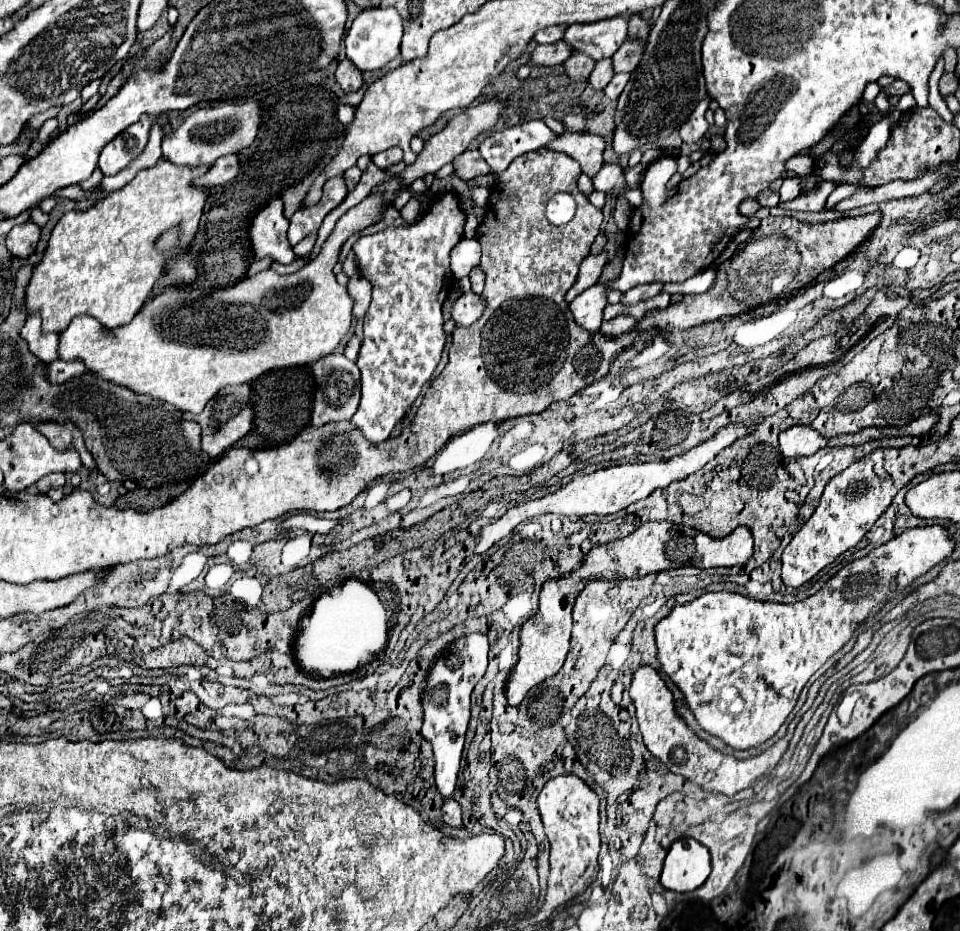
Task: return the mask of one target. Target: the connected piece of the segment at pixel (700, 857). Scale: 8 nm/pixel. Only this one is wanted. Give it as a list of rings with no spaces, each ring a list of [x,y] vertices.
[[[678,838],[664,860],[660,884],[672,892],[692,892],[706,882],[708,874],[708,850],[692,838]]]

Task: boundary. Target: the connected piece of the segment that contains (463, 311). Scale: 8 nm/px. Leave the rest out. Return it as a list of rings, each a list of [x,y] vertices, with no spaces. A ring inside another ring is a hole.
[[[468,292],[468,294],[462,294],[454,308],[452,308],[452,318],[456,322],[456,326],[472,326],[484,312],[486,308],[486,302],[480,294],[474,294],[474,292]]]

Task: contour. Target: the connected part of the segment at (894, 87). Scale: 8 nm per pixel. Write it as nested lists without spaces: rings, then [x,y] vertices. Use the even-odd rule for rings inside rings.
[[[894,80],[894,82],[892,82],[890,86],[886,86],[882,92],[888,94],[888,96],[892,96],[892,94],[896,94],[896,96],[904,96],[904,94],[910,92],[910,86],[908,86],[904,80]]]

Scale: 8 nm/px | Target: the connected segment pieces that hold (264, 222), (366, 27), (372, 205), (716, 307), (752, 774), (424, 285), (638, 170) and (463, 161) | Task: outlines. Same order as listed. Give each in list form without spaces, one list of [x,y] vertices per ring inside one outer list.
[[[280,198],[270,200],[248,226],[248,240],[254,260],[272,258],[280,264],[292,264],[296,254],[286,238],[288,220],[284,216],[284,202]]]
[[[366,8],[356,16],[344,38],[346,56],[358,66],[358,70],[374,72],[384,68],[392,58],[398,56],[400,40],[402,40],[402,18],[394,8]]]
[[[400,182],[378,184],[372,194],[362,200],[358,206],[350,208],[336,224],[334,232],[328,236],[320,254],[308,262],[302,270],[278,276],[272,270],[258,272],[256,276],[238,282],[232,288],[222,288],[214,292],[202,292],[200,288],[166,288],[152,302],[148,302],[134,320],[118,330],[106,330],[96,318],[82,314],[72,318],[68,330],[60,334],[58,352],[64,360],[80,358],[86,368],[114,384],[126,386],[138,394],[148,394],[156,400],[168,402],[182,412],[200,414],[206,402],[224,386],[236,386],[252,382],[260,374],[286,368],[286,366],[308,366],[320,358],[334,352],[342,342],[352,322],[354,300],[344,286],[340,286],[332,274],[332,268],[338,260],[340,248],[348,236],[374,224],[380,218],[380,210],[386,208],[394,194],[400,190]]]
[[[718,268],[718,278],[716,282],[712,284],[712,288],[704,294],[698,294],[698,296],[684,296],[682,302],[678,304],[670,304],[668,308],[664,310],[656,310],[656,312],[650,312],[644,320],[638,322],[638,330],[650,330],[650,328],[664,328],[664,330],[686,330],[686,328],[692,328],[692,326],[698,326],[698,324],[704,324],[704,322],[712,322],[712,320],[718,320],[722,316],[734,316],[736,314],[736,299],[728,292],[728,274],[724,268]]]
[[[642,666],[634,674],[634,680],[630,686],[630,698],[636,706],[636,720],[640,724],[640,732],[648,752],[654,758],[658,758],[670,772],[684,776],[686,780],[690,780],[692,784],[698,784],[706,792],[720,792],[726,796],[734,796],[736,792],[750,788],[760,776],[774,770],[774,766],[786,752],[788,742],[792,738],[792,734],[786,732],[786,736],[778,740],[774,746],[764,750],[760,756],[754,756],[748,760],[736,760],[734,756],[712,750],[676,716],[672,692],[666,688],[666,682],[658,676],[658,672],[650,666]]]
[[[444,192],[432,198],[430,208],[420,214],[414,224],[384,228],[372,236],[358,238],[352,246],[358,260],[358,272],[372,284],[374,290],[372,304],[364,316],[364,340],[356,362],[362,372],[362,398],[356,414],[350,420],[368,442],[384,442],[390,438],[392,428],[406,416],[440,362],[446,346],[442,304],[454,280],[448,256],[450,250],[464,238],[464,224],[466,212],[460,206],[460,196],[456,192]]]
[[[640,164],[632,166],[632,168],[626,170],[624,176],[626,176],[624,180],[626,180],[626,184],[628,184],[630,188],[638,188],[638,186],[642,184],[642,180],[644,180],[644,166],[640,166]]]
[[[466,150],[466,152],[462,152],[462,156],[458,156],[454,160],[454,172],[462,180],[472,180],[472,178],[476,178],[480,174],[488,174],[490,168],[486,166],[486,162],[478,154],[478,150]]]

